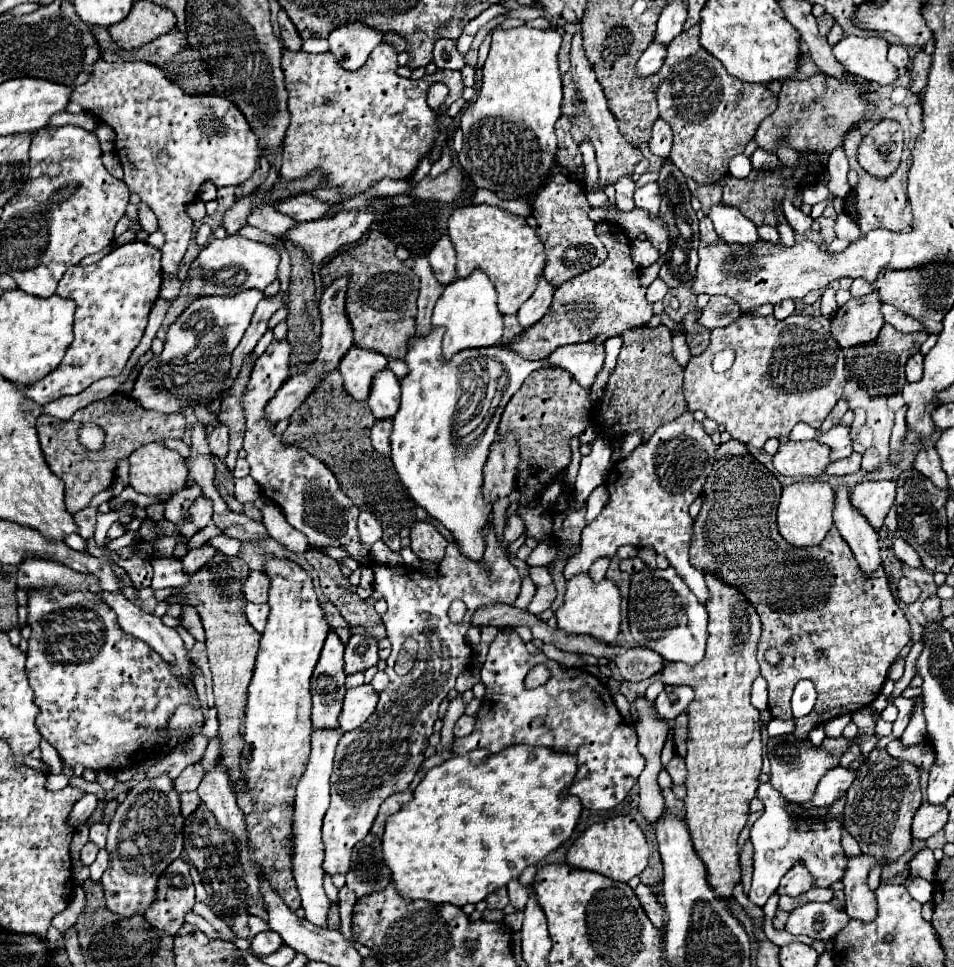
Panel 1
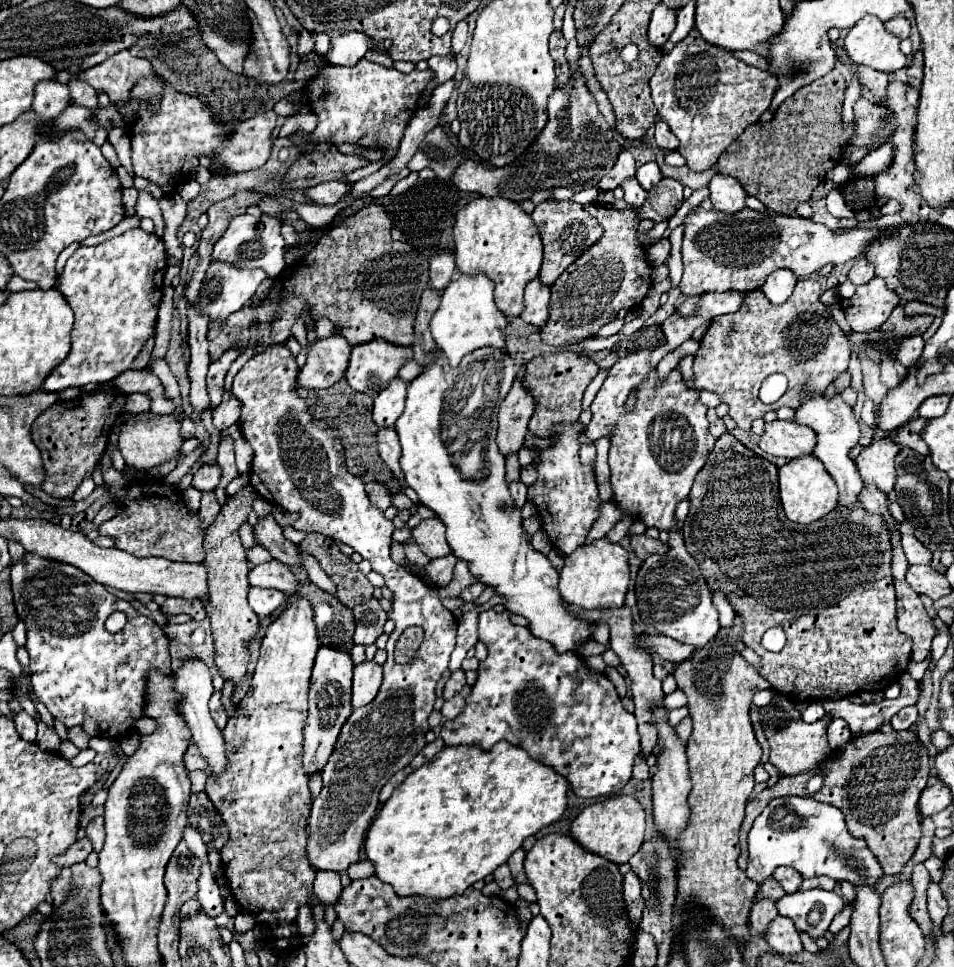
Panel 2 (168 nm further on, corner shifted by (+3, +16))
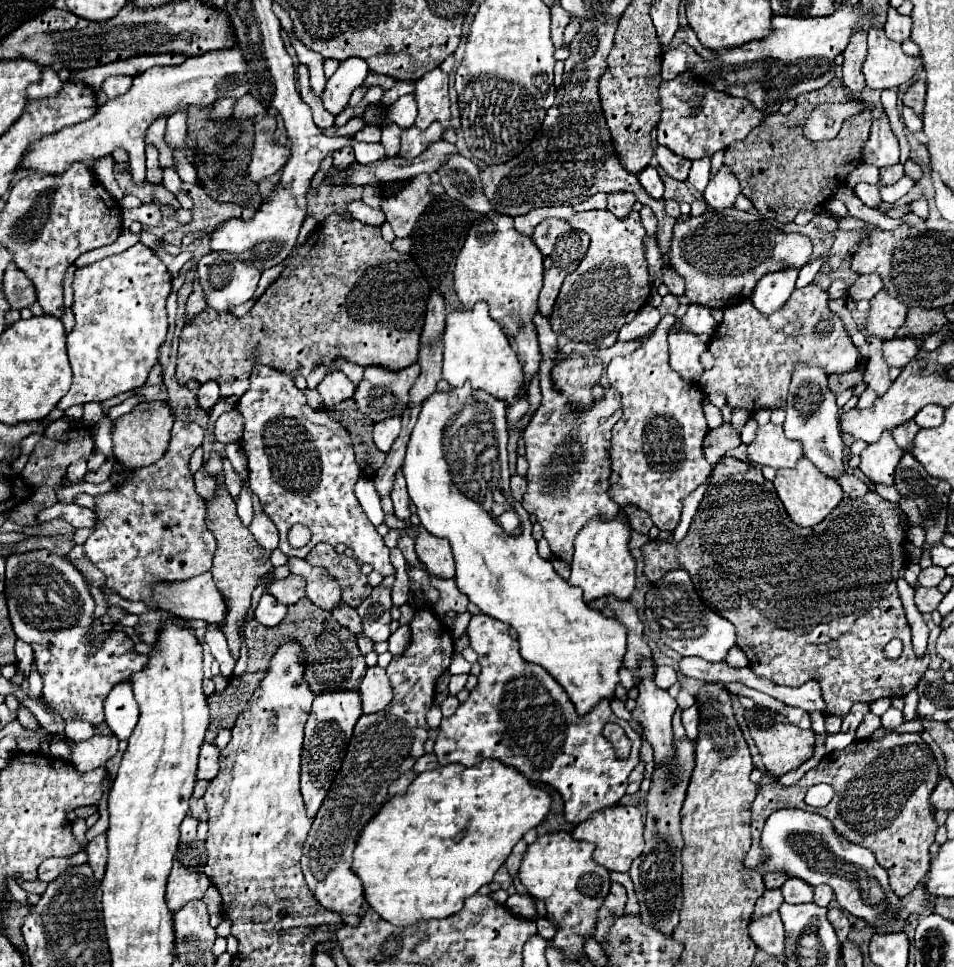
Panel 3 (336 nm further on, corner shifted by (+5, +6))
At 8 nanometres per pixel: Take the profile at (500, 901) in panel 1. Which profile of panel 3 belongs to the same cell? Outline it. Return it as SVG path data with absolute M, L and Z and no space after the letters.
M502 866L498 872L496 872L496 876L494 876L494 882L498 882L508 894L514 894L516 892L516 888L514 888L514 882L512 882L512 876L508 874L508 870Z

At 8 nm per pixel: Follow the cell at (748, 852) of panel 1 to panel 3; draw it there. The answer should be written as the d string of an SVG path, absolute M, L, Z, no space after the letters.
M886 732L884 738L880 740L856 740L844 750L834 750L826 754L820 764L804 774L796 784L792 786L782 786L778 782L764 784L752 804L752 848L744 860L746 868L758 868L758 862L762 862L762 846L760 846L760 836L762 836L762 826L766 818L782 808L800 808L808 810L810 806L804 802L804 794L808 792L810 786L826 782L834 788L836 796L826 808L814 808L812 812L828 818L834 824L834 830L844 836L846 840L864 846L874 852L878 864L886 868L890 876L890 888L898 896L908 896L920 880L924 880L926 870L930 868L930 844L934 842L938 824L934 820L934 808L930 804L930 794L938 784L938 764L936 758L930 750L930 746L922 740L920 734L896 734L896 732Z

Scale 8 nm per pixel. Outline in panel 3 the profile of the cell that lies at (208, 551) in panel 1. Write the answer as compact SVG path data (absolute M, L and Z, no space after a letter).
M200 468L200 470L194 474L194 480L196 480L196 492L198 492L200 496L204 496L206 502L210 502L212 496L214 496L214 492L216 492L216 488L218 488L216 478L210 476L210 474L206 474L204 468Z

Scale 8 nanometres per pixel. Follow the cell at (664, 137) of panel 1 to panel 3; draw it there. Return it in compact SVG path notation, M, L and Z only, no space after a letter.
M658 146L658 148L656 148L656 160L658 160L660 168L662 168L668 176L672 176L674 180L682 180L682 182L684 182L684 180L688 178L688 170L690 170L692 162L688 162L686 158L676 156L674 152L666 150L664 146Z

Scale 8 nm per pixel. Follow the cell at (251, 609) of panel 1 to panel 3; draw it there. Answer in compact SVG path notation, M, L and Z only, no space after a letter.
M264 592L262 598L260 598L260 604L258 604L256 612L254 612L254 618L256 618L260 624L272 628L272 626L276 626L278 622L282 622L284 616L286 616L286 606L280 604L272 594Z

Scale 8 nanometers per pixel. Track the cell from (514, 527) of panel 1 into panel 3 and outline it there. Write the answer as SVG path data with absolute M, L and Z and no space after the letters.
M512 474L510 478L510 490L512 490L512 498L514 500L522 500L524 492L526 492L526 478L520 474Z

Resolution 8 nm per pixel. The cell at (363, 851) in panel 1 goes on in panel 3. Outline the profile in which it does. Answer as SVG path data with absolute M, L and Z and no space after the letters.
M408 770L406 774L402 774L402 778L398 778L398 780L394 780L394 782L390 784L390 790L388 790L390 796L394 796L394 794L402 794L414 778L416 778L416 772L412 772L412 770Z

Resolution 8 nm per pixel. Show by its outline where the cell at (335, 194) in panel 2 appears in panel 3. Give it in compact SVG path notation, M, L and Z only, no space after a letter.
M362 200L358 202L350 202L348 204L348 214L356 220L360 220L362 224L372 224L372 226L382 226L386 222L386 216L382 210L378 208L370 208L368 204L364 204Z

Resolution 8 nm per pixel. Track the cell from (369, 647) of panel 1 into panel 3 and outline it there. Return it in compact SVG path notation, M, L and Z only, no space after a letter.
M376 586L372 594L356 608L362 622L364 622L364 634L372 638L374 642L388 640L390 636L390 608L392 608L392 590Z

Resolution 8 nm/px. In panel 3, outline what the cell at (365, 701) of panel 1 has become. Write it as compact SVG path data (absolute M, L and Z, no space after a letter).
M380 666L368 668L364 678L362 678L362 684L360 684L360 694L362 694L362 710L364 710L364 714L384 710L394 698L390 680L386 676L386 670L380 668Z

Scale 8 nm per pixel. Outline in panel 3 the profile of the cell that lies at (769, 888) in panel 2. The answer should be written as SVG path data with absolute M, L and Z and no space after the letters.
M774 872L774 874L764 874L764 884L766 884L768 890L770 890L770 888L780 888L788 878L790 878L788 874L778 874L778 872Z

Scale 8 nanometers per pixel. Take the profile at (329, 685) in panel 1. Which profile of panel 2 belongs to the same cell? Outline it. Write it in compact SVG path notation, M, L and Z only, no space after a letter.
M320 648L314 668L312 668L312 684L310 684L310 710L308 720L304 726L304 770L306 774L314 770L322 770L328 756L332 754L332 748L336 744L336 738L340 734L340 728L344 720L350 716L350 688L352 688L352 660L350 654L338 648Z

